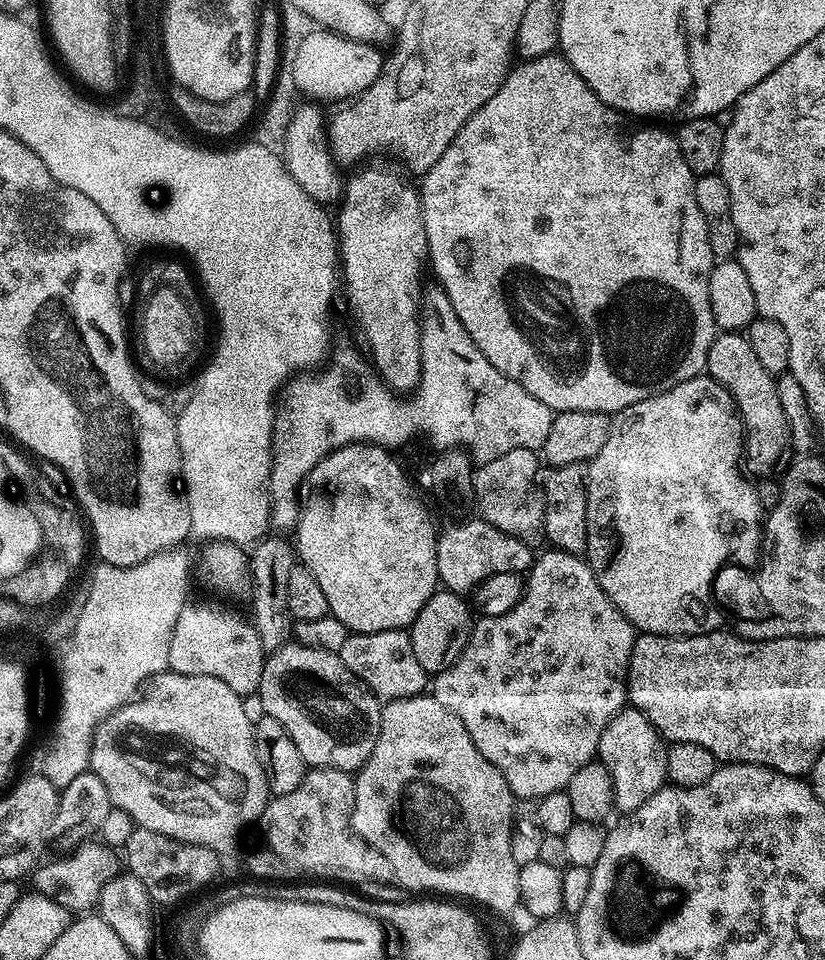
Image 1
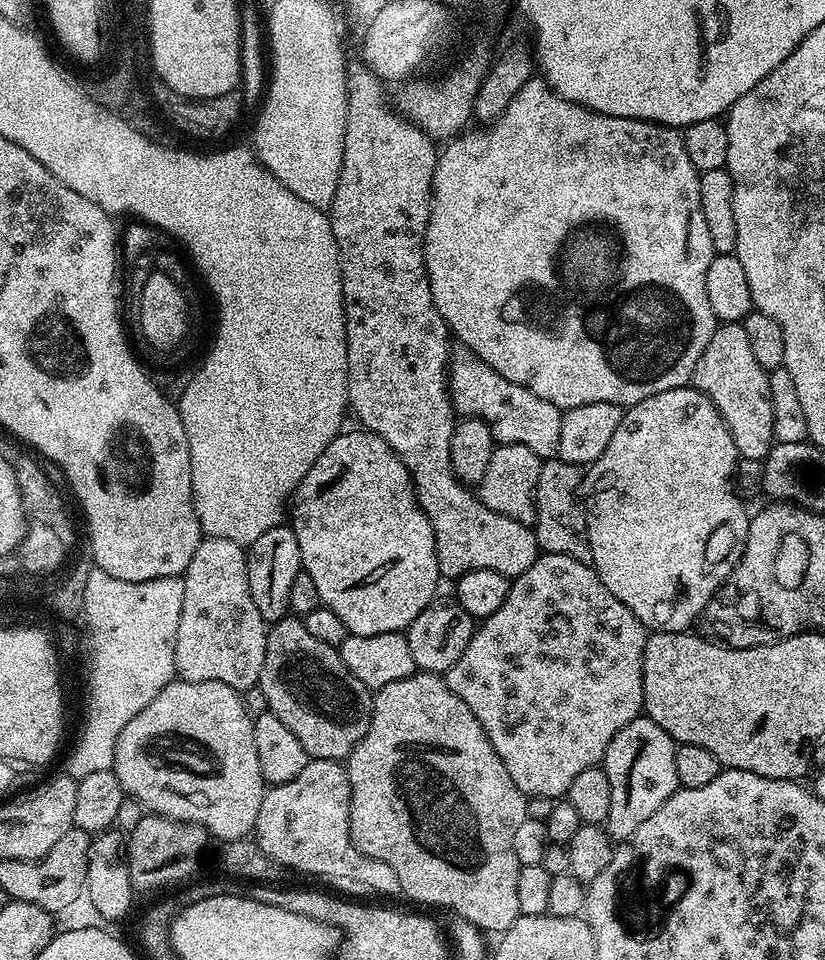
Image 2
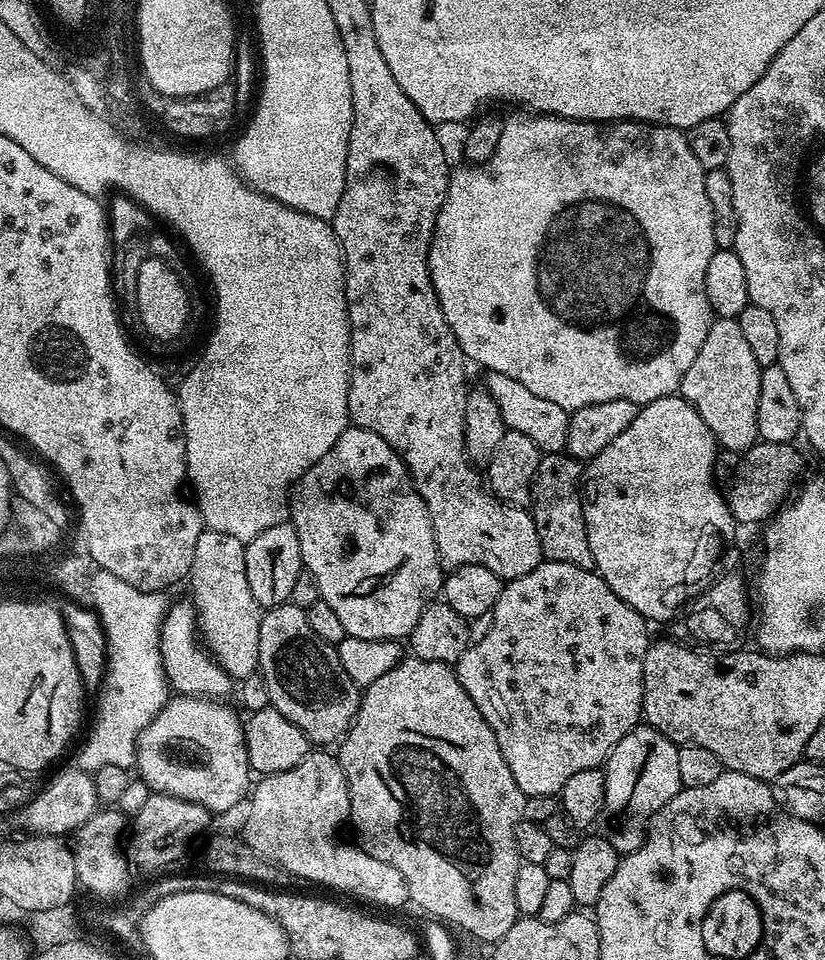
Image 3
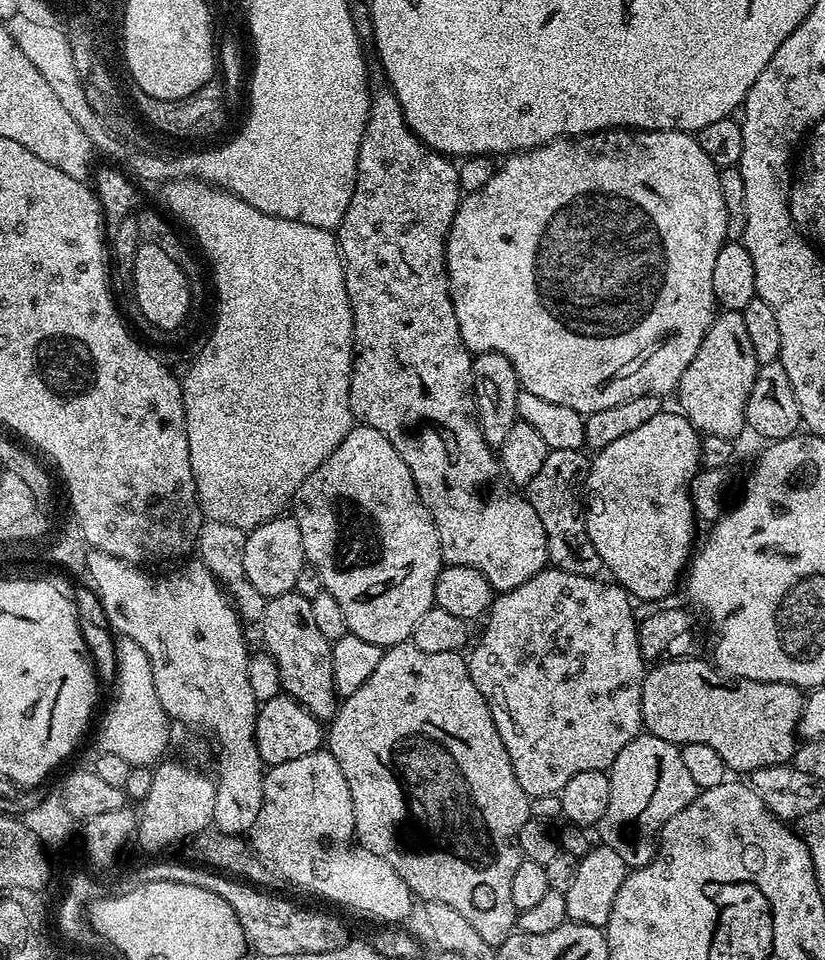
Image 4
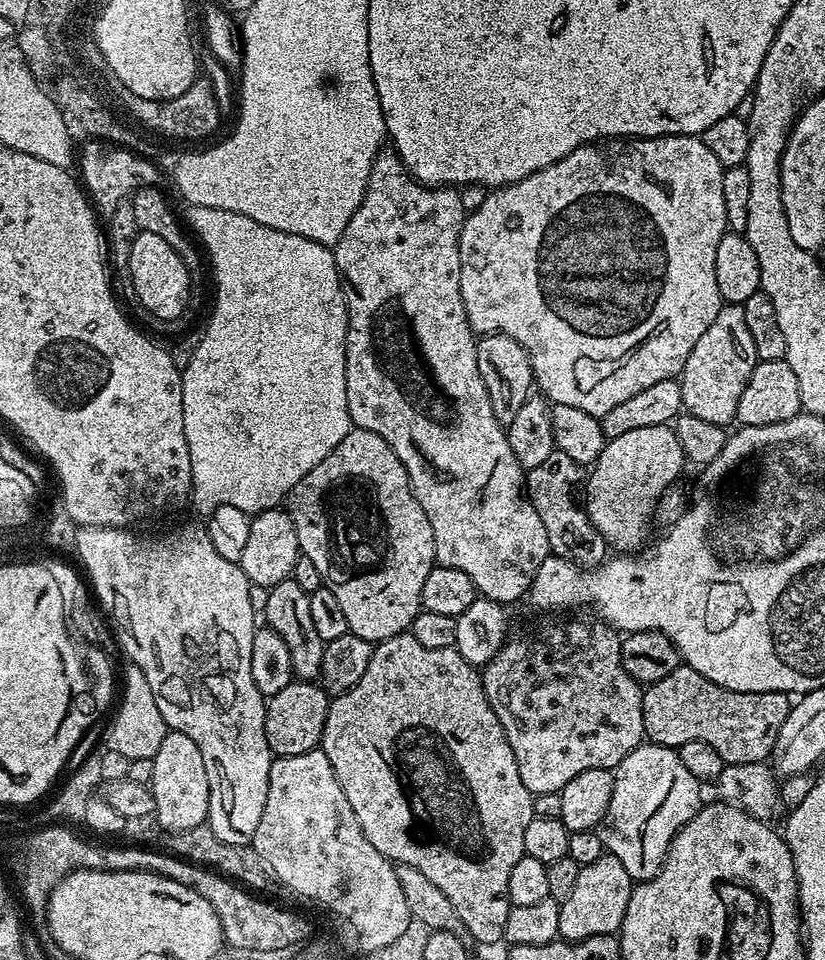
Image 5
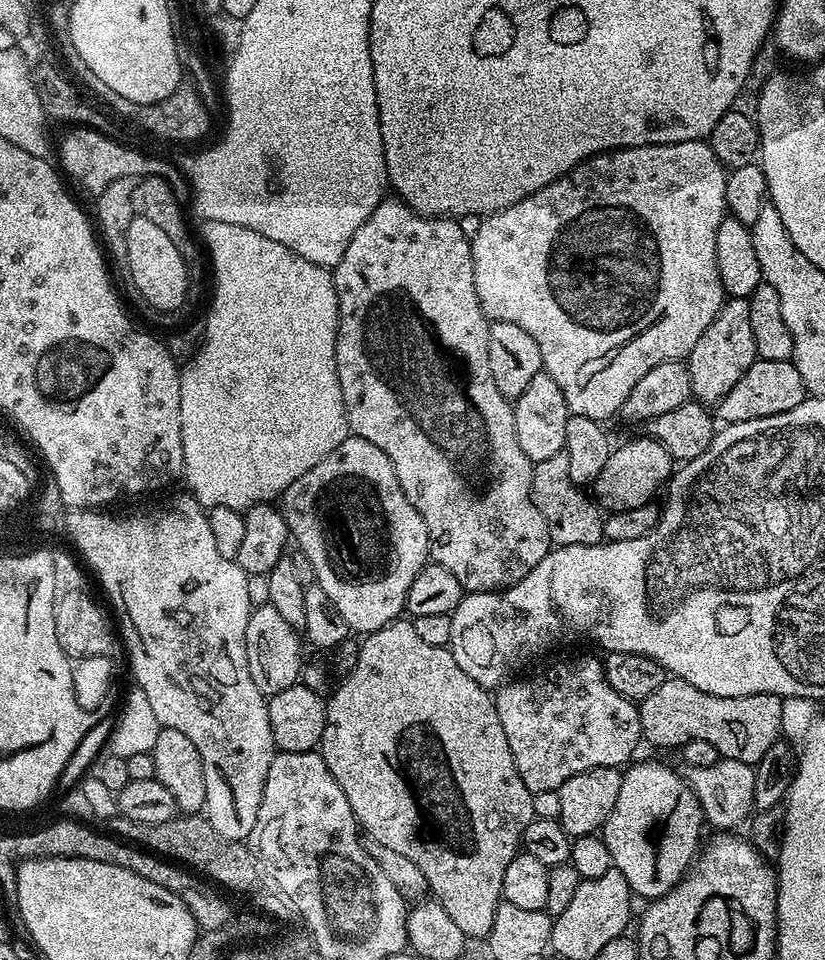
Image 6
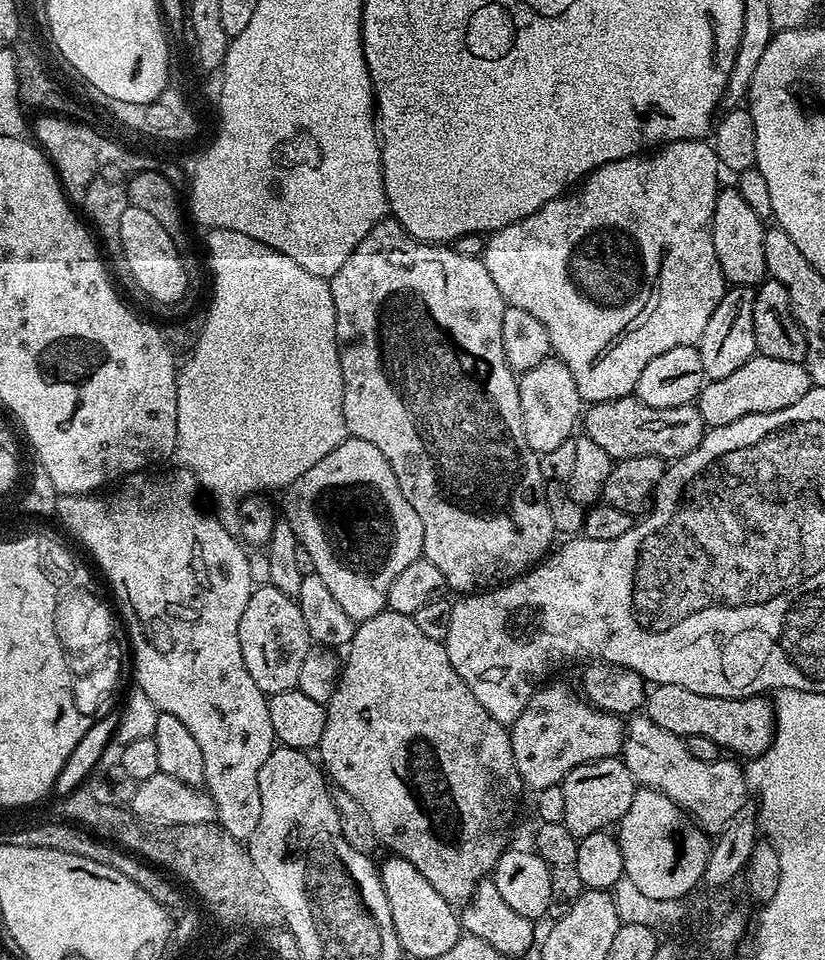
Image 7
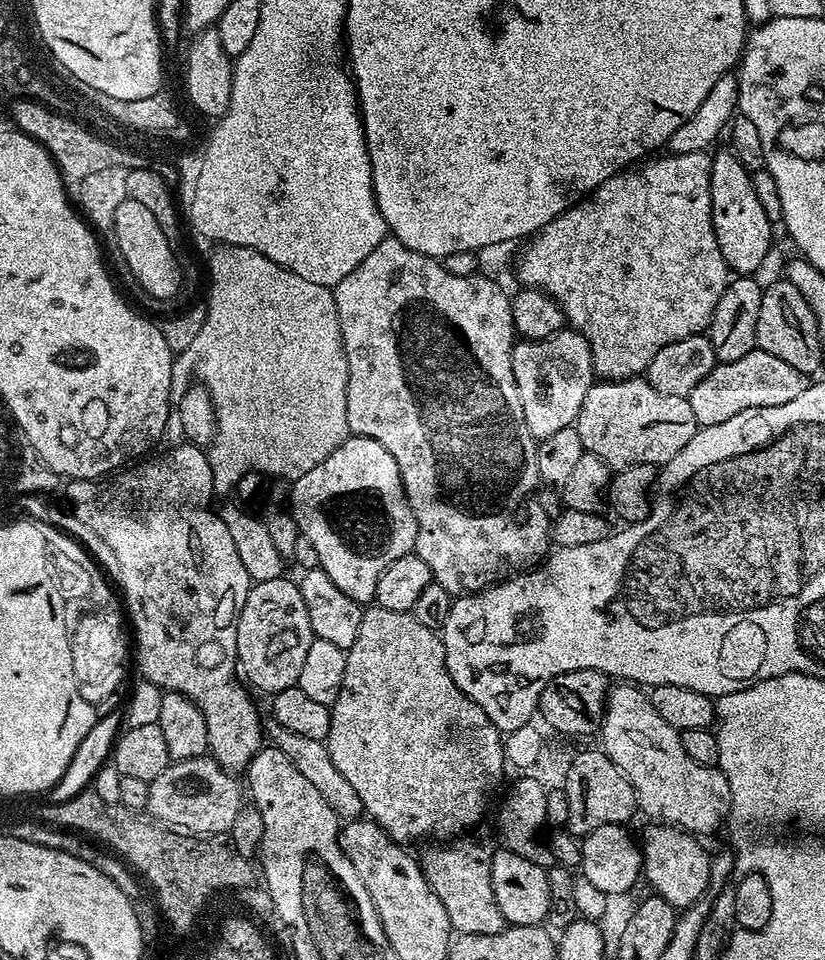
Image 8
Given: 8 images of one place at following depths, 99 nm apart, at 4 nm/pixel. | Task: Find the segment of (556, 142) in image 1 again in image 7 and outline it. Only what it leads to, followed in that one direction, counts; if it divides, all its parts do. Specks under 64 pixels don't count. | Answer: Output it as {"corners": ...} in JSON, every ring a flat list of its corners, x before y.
{"corners":[[707,139,674,140,671,144,657,147,647,154,627,156,595,168,589,176,584,177,582,186,546,202,546,206,542,206,534,214,510,226,499,228,487,237,482,259,486,270,490,270,490,278,494,278,494,286,498,286,498,294,502,294,507,307,527,310,534,314,534,318,538,318,538,322,542,322,542,326,546,326,546,334,550,334,552,352,570,370,578,386,581,401,594,405,633,395,642,370,646,370,646,365,652,359,658,358,658,354,666,354,666,350,674,350,674,346,699,345,706,330,706,322,710,322,710,314,714,314,726,291,722,266,718,266,718,254,714,254,712,241,712,215,716,195,722,187,720,175,720,159,716,157,716,151]]}

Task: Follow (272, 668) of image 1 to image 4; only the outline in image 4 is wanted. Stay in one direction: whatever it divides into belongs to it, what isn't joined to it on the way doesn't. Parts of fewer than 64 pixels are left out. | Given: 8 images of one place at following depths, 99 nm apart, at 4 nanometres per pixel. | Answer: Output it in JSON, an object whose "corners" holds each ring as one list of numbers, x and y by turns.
{"corners":[[290,591,271,597,265,606,264,616,258,621,264,635,263,646,276,663,283,695,292,696,314,718,331,721,338,707,338,693,334,682,332,641,318,630,310,611,310,600,302,594]]}

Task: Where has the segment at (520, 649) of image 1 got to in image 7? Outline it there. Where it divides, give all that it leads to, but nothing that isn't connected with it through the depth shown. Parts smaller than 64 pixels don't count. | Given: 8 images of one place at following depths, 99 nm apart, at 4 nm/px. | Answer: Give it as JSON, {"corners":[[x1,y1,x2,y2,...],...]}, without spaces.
{"corners":[[551,684,537,687,526,710,510,726,514,766,518,766,518,774,528,790,559,785,570,770,586,762,619,757,624,747,626,724,621,717,595,708,575,687]]}

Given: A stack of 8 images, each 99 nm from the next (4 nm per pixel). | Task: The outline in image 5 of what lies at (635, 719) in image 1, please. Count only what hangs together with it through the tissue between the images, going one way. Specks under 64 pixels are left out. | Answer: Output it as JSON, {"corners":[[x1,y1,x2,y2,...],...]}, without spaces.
{"corners":[[645,742,630,750,626,758,622,758,622,762,614,770,614,794,610,798,608,812,604,815,604,823,598,831,605,853,622,862,622,867,626,874,630,874,633,882,649,880,660,873,672,839,678,834,678,830,682,830,682,826,686,826,686,822,690,822,690,818,694,818,694,814,698,814,702,806,700,788,701,781,696,780,694,774,686,770,686,766,682,766,682,758,677,749]]}

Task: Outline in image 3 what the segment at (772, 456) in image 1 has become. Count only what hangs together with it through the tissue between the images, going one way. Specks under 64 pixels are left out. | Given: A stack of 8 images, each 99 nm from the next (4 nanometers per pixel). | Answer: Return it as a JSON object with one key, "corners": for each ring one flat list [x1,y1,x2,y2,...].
{"corners":[[713,319,694,363,686,374,682,374,679,395,702,414,702,422,710,426,710,434,714,434,721,449,743,454,758,440,760,370,760,364,742,334,739,319]]}

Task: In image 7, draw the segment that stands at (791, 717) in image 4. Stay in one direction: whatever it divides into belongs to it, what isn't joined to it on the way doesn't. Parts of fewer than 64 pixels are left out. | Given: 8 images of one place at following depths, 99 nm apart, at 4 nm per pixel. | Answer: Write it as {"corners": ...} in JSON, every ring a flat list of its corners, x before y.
{"corners":[[658,684,648,693,646,715,662,726,662,730,670,730,670,734,681,738,710,738,710,742,714,742,721,750,728,751,729,748,737,752,732,754,743,758,761,756,776,736,776,710,773,701,763,695,747,696,741,700,714,698,706,694,694,694,694,690,686,690,686,686]]}

